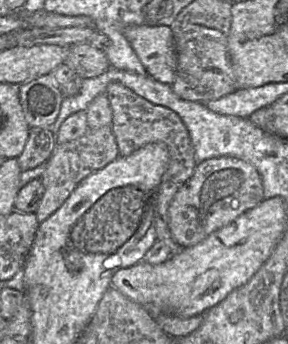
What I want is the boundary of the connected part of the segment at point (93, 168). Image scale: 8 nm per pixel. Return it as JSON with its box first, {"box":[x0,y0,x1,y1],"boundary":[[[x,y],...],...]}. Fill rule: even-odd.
{"box":[35,125,119,223],"boundary":[[[111,125],[88,130],[75,140],[56,144],[51,157],[46,162],[46,169],[40,177],[45,191],[35,212],[39,223],[59,209],[82,180],[104,168],[119,156],[118,145]]]}

